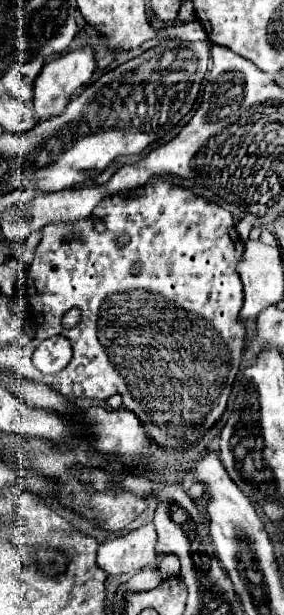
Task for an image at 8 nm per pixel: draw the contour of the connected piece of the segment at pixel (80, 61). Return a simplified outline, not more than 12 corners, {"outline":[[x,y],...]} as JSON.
{"outline":[[91,45],[49,61],[35,79],[39,119],[61,113],[91,79]]}

